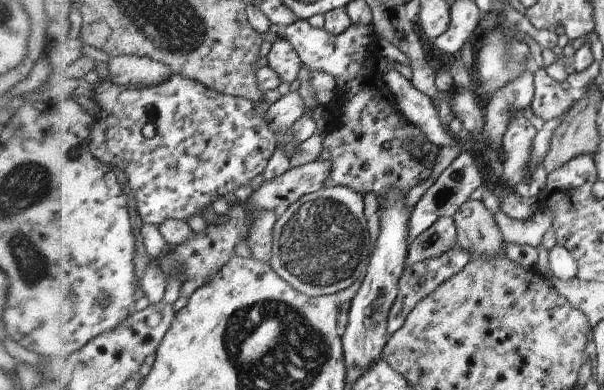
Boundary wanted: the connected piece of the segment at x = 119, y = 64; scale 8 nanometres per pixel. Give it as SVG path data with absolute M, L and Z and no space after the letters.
M123 54L108 62L112 80L121 86L159 86L175 74L169 65L151 57Z

